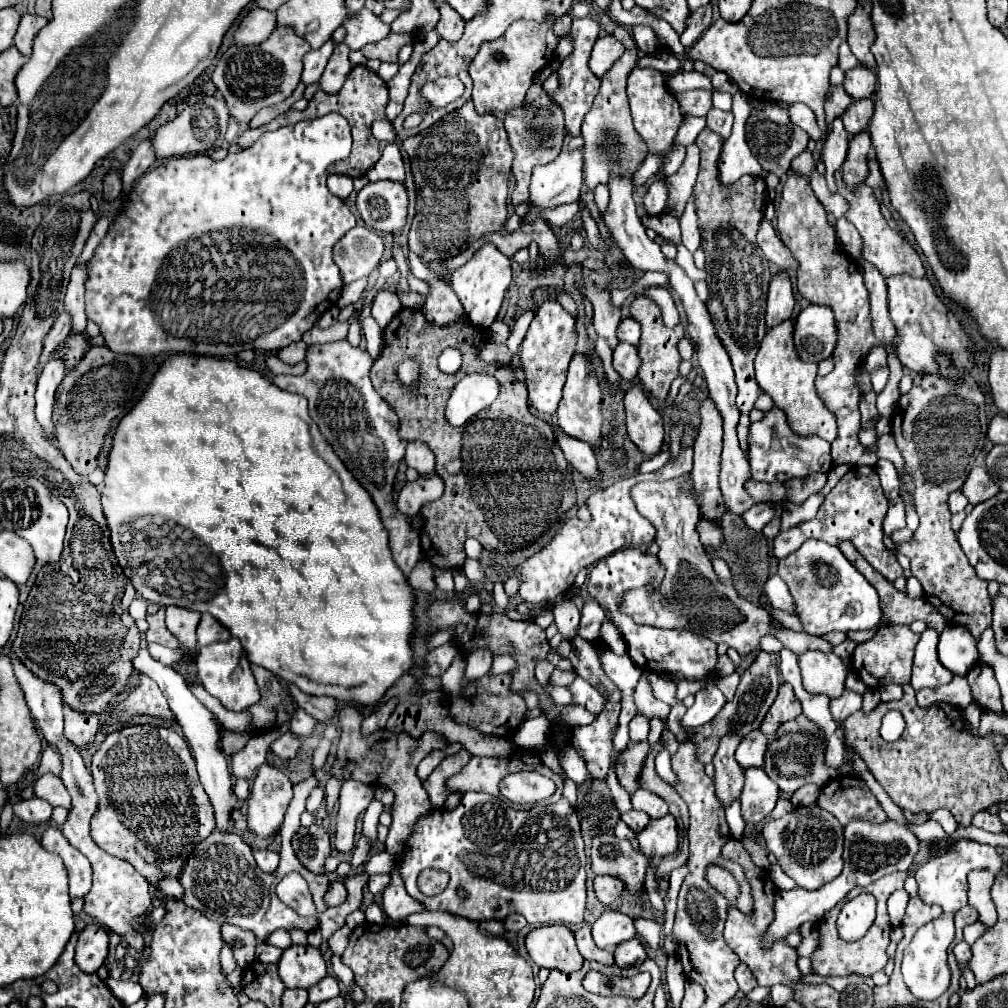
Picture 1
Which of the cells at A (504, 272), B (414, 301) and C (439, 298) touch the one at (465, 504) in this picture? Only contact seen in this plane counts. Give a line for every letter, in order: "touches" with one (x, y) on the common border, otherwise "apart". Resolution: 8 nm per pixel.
A: touches (475, 325)
B: touches (410, 308)
C: touches (439, 325)

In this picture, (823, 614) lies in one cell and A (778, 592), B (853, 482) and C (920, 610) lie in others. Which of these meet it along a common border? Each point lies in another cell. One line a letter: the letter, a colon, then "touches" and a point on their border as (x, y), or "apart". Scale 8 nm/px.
A: touches (789, 592)
B: touches (805, 541)
C: touches (865, 578)

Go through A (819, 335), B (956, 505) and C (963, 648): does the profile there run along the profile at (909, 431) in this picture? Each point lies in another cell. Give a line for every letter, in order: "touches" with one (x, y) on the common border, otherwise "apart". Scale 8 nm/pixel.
A: apart
B: touches (948, 498)
C: touches (966, 629)

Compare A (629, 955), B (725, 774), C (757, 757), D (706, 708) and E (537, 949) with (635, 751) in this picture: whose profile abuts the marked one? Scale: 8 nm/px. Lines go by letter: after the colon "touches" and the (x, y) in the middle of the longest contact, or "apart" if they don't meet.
A: apart
B: apart
C: apart
D: apart
E: apart

